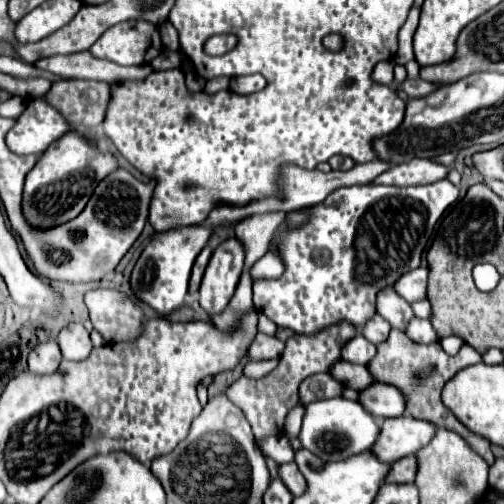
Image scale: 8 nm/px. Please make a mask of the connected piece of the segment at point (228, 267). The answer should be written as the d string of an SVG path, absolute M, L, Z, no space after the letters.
M229 238L221 242L209 260L199 288L199 304L207 314L217 314L227 306L237 288L241 270L243 248L239 248L239 240Z

